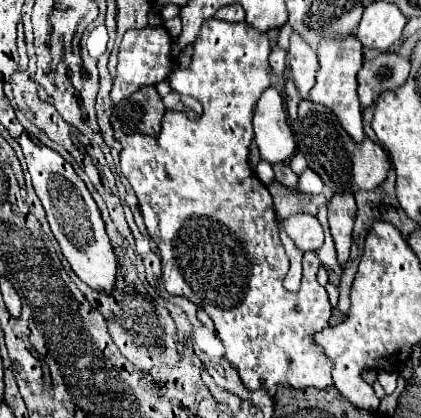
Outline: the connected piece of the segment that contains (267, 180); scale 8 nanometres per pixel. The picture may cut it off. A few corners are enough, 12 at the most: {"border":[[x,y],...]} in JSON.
{"border":[[264,160],[256,166],[256,174],[266,186],[274,182],[272,166]]}

